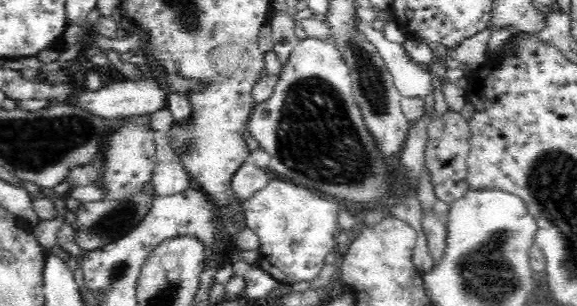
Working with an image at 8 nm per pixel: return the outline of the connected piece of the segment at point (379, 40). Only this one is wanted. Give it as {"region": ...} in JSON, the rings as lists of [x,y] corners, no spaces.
{"region":[[[356,18],[356,26],[379,51],[391,71],[399,94],[407,98],[425,98],[433,94],[433,81],[429,71],[411,60],[403,44],[389,42],[383,31],[373,28],[372,23]]]}

